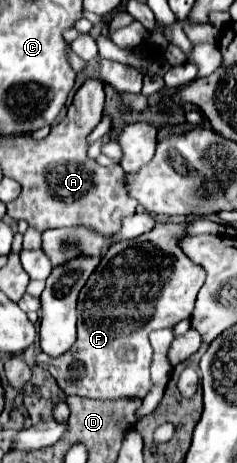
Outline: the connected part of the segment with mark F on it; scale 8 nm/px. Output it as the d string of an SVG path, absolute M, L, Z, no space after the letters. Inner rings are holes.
M157 223L149 233L143 233L143 235L139 235L137 239L119 239L119 241L115 241L109 249L107 249L107 253L103 255L103 259L101 259L101 263L99 263L99 267L97 267L97 271L93 271L93 275L89 277L89 281L85 283L85 287L81 289L81 295L79 295L79 303L77 303L77 309L79 309L79 323L77 323L77 341L71 345L71 349L65 353L65 355L61 355L61 367L57 369L57 373L55 373L55 379L59 379L59 385L63 387L63 391L65 391L65 395L79 395L79 397L91 397L91 399L145 399L147 397L147 393L151 391L151 375L149 375L149 363L151 363L151 355L153 355L153 347L151 347L151 343L149 343L149 333L151 331L155 331L155 329L165 329L165 327L169 327L169 329L173 329L181 319L189 319L191 317L191 313L193 313L193 307L195 307L195 299L197 299L197 293L199 293L199 289L201 289L201 285L203 285L203 281L205 281L205 271L199 267L199 265L195 265L185 253L183 253L183 249L179 247L179 239L175 239L175 235L177 235L177 223ZM147 263L149 265L157 265L157 267L165 267L165 275L163 277L159 277L157 273L155 273L155 269L153 271L149 271L149 267L147 267ZM161 279L161 283L159 283L159 287L157 287L157 291L155 291L155 287L153 287L153 283L155 281L159 281ZM147 285L149 285L149 289L153 287L153 297L149 295L147 297Z

